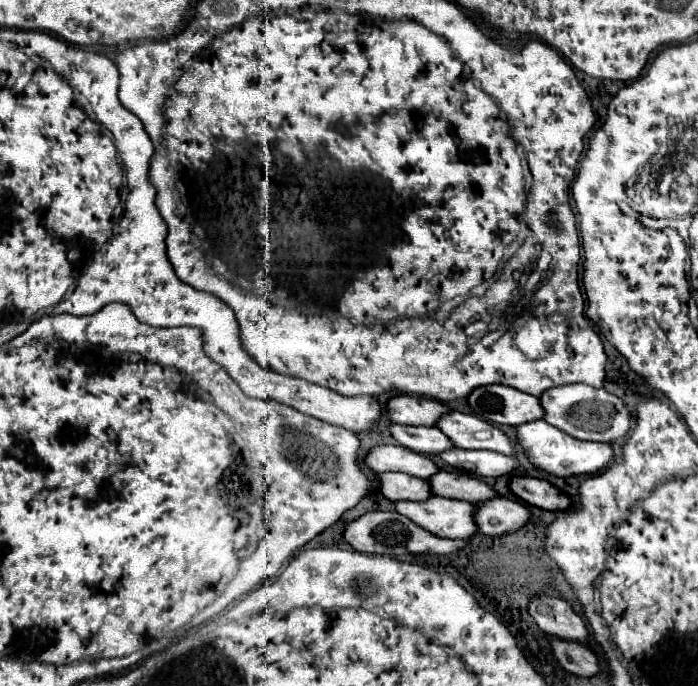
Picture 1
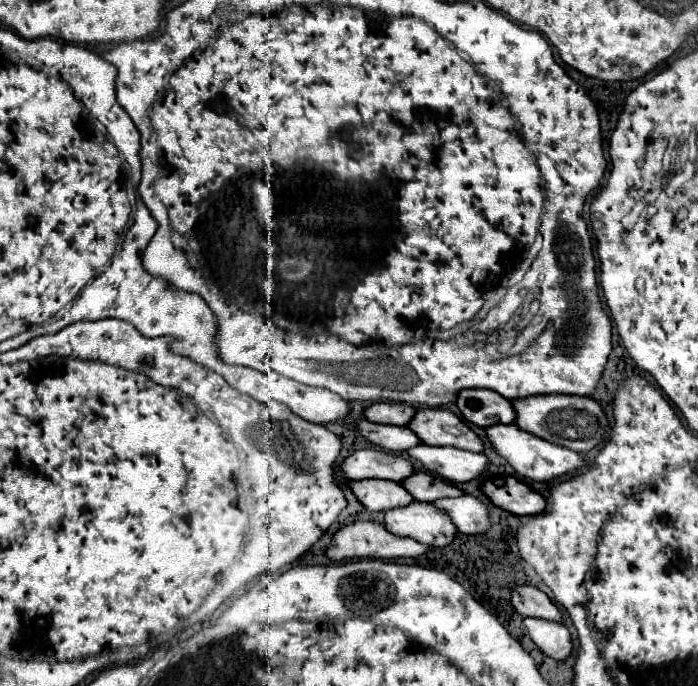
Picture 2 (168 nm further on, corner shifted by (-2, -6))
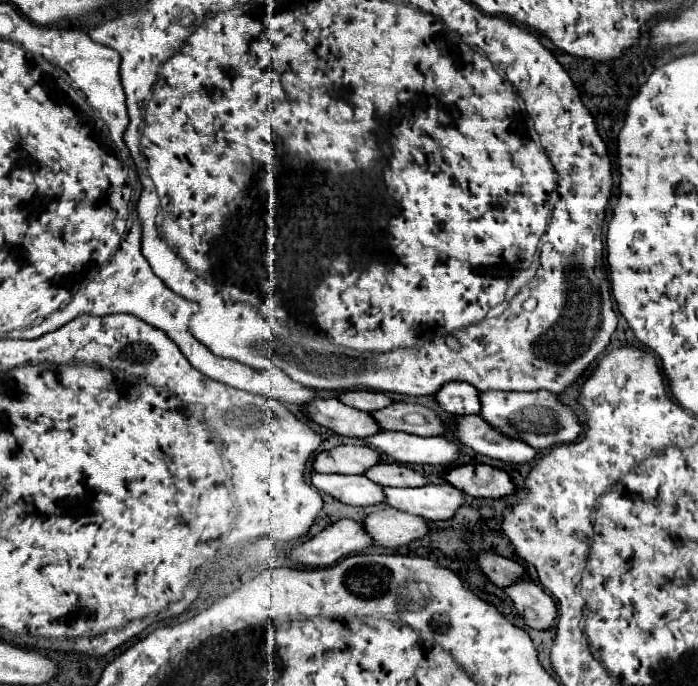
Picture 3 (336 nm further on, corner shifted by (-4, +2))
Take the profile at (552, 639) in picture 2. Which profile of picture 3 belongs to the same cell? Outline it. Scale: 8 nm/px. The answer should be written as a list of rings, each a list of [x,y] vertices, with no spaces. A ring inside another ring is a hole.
[[[533,580],[517,582],[509,588],[505,588],[505,592],[513,600],[519,616],[525,620],[525,624],[529,628],[547,630],[555,624],[555,618],[557,618],[555,602]]]

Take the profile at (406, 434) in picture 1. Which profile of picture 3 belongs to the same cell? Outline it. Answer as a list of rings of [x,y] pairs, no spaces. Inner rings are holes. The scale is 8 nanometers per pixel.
[[[339,398],[313,400],[313,404],[307,406],[307,416],[313,422],[331,428],[337,434],[351,436],[351,438],[367,438],[383,430],[371,414],[351,408],[347,404],[341,404]]]

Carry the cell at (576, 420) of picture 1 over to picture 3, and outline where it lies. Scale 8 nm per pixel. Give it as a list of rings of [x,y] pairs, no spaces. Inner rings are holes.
[[[489,390],[481,394],[481,416],[493,424],[497,430],[511,434],[513,438],[519,438],[527,442],[533,448],[551,448],[557,444],[571,444],[583,434],[583,424],[575,410],[561,402],[559,394],[553,394],[549,390],[537,390],[537,392],[501,392],[501,390]]]

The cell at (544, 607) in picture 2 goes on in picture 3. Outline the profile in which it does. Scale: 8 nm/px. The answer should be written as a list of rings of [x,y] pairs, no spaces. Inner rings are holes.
[[[481,552],[479,558],[477,558],[481,570],[485,572],[485,576],[497,584],[499,588],[507,588],[511,584],[515,584],[517,580],[529,580],[529,574],[527,570],[515,562],[515,560],[509,560],[505,556],[499,556],[495,552]]]

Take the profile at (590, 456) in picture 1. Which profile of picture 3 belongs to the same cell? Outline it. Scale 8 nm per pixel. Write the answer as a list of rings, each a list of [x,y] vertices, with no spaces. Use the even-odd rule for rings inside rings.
[[[459,416],[457,418],[457,442],[473,448],[479,454],[497,460],[519,460],[517,464],[529,464],[537,460],[539,450],[529,444],[521,444],[519,438],[511,438],[493,428],[481,416]]]

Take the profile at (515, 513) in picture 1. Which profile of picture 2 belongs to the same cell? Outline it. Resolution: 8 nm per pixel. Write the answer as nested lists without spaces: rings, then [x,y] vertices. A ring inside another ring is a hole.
[[[463,494],[459,498],[443,498],[431,502],[435,508],[443,510],[455,528],[463,534],[479,534],[489,528],[489,518],[487,518],[487,508],[481,504],[477,498]]]

